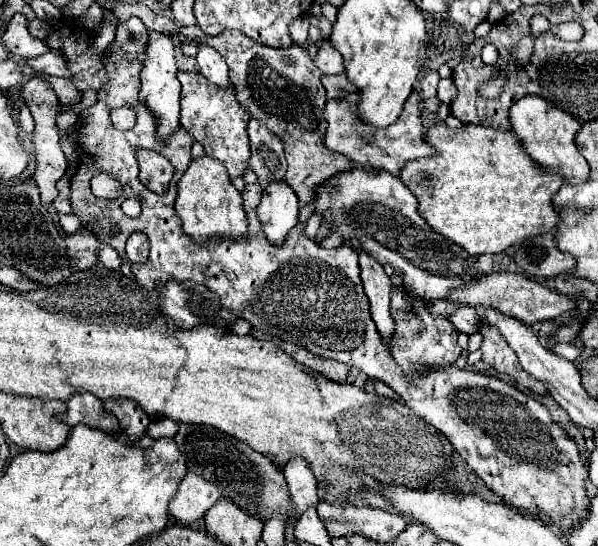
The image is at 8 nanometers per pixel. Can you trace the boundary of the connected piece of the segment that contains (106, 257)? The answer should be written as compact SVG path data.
M101 241L101 245L99 245L99 255L97 255L97 263L101 263L101 265L121 265L121 259L119 259L119 255L117 255L117 251L111 247L111 245L107 245L107 243L103 243Z

